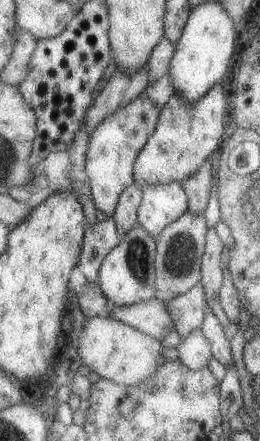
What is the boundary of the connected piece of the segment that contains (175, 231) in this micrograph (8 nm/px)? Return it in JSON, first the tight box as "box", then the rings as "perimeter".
{"box":[156,210,208,303],"perimeter":[[[188,210],[176,223],[170,224],[157,237],[156,256],[156,299],[168,303],[182,294],[186,294],[203,278],[202,260],[204,257],[208,222],[205,212],[192,214]]]}

